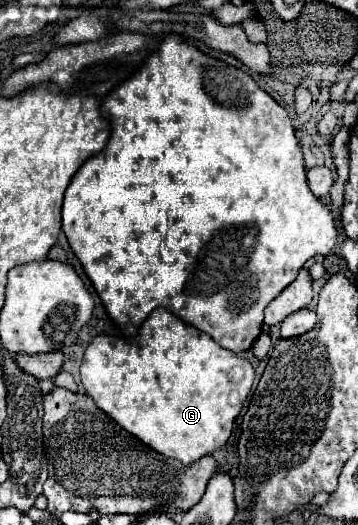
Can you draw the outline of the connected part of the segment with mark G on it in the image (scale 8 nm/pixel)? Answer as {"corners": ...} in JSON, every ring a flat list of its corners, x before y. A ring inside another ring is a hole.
{"corners":[[166,308,154,310,140,326,136,336,98,334,84,350,80,366,80,384,86,394,132,436,152,446,156,452,192,464,206,454,222,448,230,434,234,418,240,414,254,382,254,368,244,356,218,346,208,334,186,326]]}

